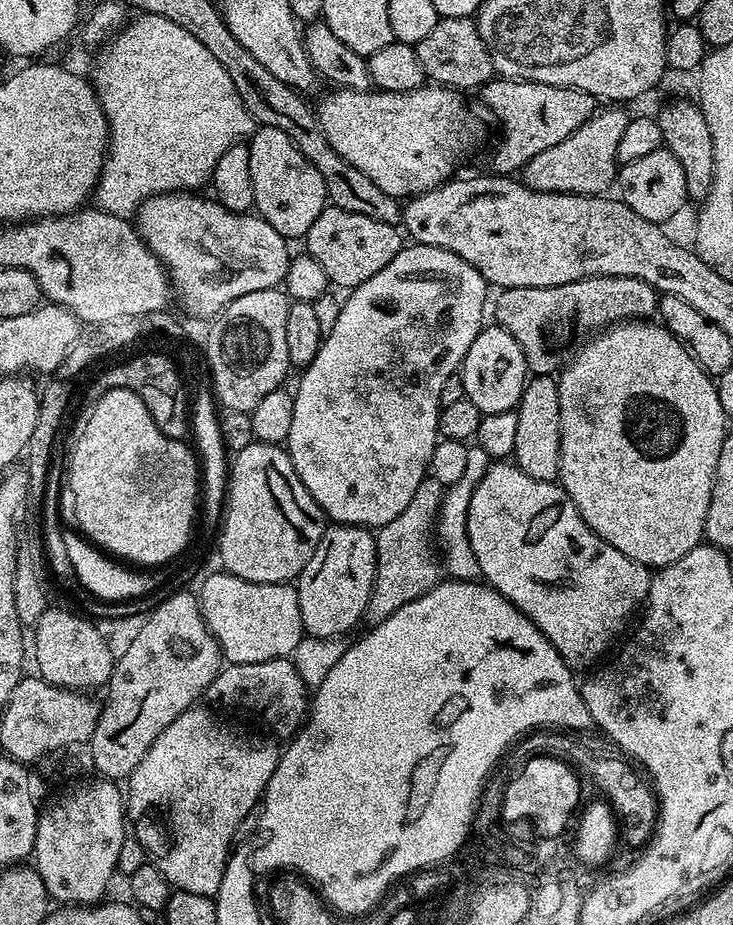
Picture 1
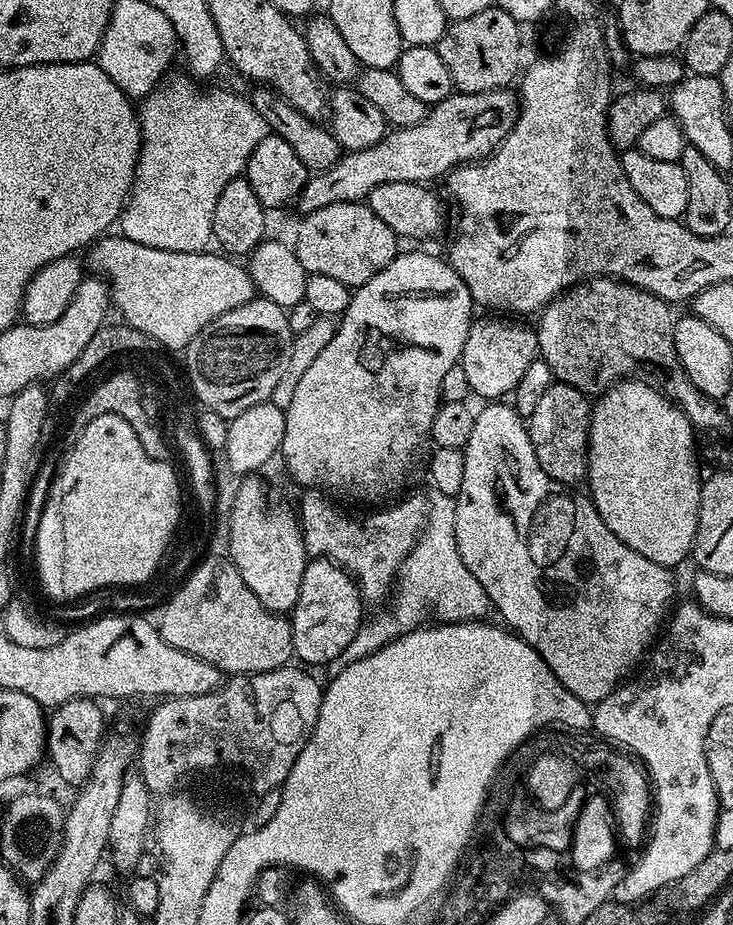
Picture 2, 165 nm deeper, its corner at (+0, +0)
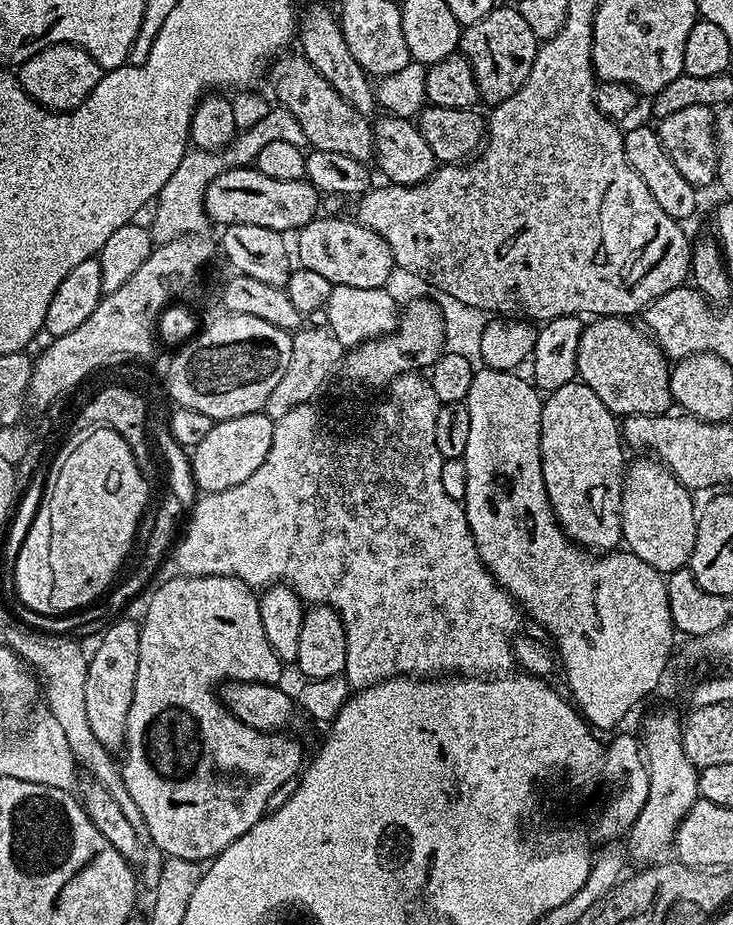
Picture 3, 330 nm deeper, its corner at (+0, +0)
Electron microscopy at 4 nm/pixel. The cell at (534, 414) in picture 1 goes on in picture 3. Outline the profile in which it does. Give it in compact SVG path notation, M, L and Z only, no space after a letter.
M573 382L558 386L558 390L547 393L542 403L542 430L540 431L540 461L542 478L546 482L546 494L560 523L560 528L574 544L585 550L603 554L619 549L622 544L622 494L626 471L626 445L622 439L622 428L618 417L606 410L598 394L590 386Z

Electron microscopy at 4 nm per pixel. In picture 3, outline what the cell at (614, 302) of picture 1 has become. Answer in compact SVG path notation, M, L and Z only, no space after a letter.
M601 316L584 324L584 333L578 342L576 375L579 383L590 386L598 399L613 412L616 417L626 416L662 416L673 407L670 390L670 361L656 341L639 323L622 316Z

